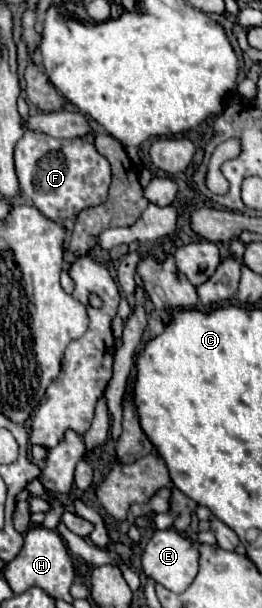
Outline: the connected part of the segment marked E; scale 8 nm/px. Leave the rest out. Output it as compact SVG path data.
M174 528L156 530L148 546L144 548L142 572L146 578L152 578L156 584L162 584L172 592L184 592L198 574L198 558L200 558L198 548L188 538L178 534Z

